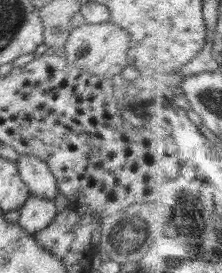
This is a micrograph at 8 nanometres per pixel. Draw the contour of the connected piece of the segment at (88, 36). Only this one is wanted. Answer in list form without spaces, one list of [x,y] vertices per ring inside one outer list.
[[[85,23],[70,31],[64,45],[65,58],[69,64],[73,64],[78,69],[111,79],[118,74],[130,74],[127,57],[129,46],[130,37],[125,29],[119,29],[117,25],[111,25],[111,23]]]

